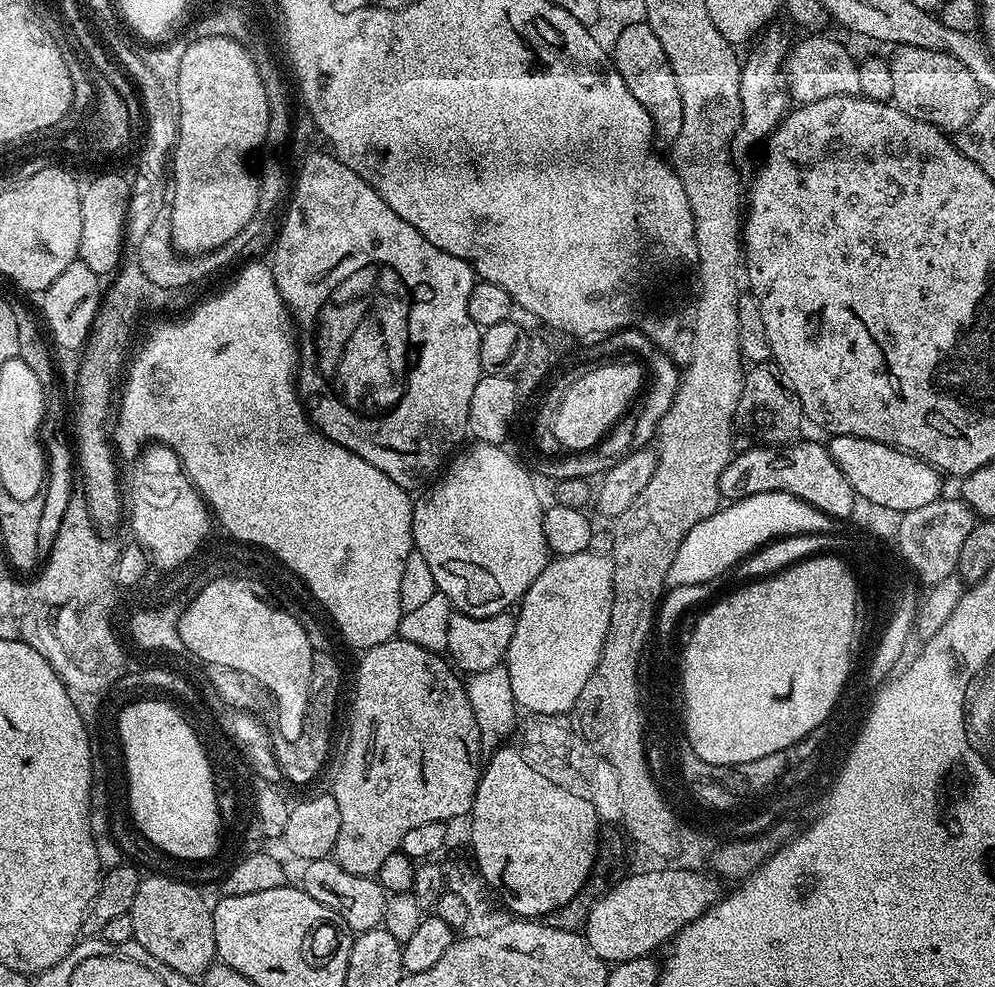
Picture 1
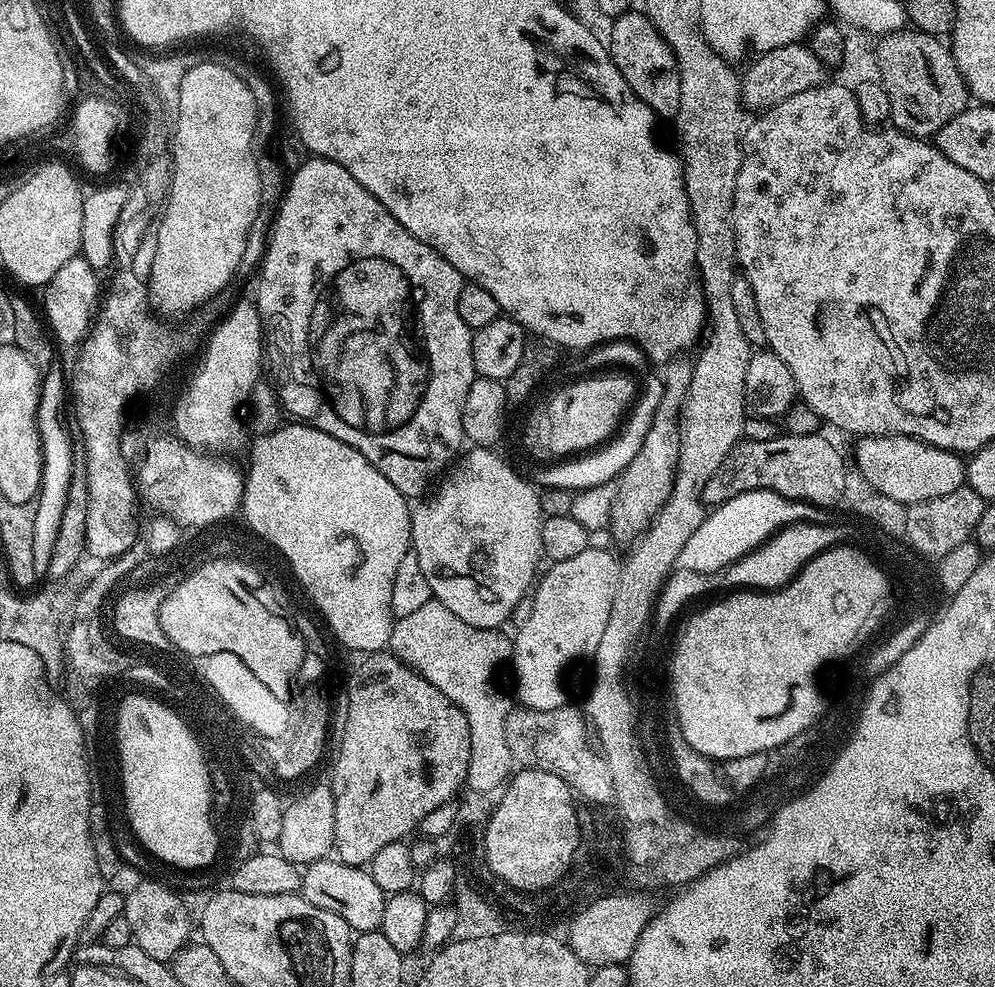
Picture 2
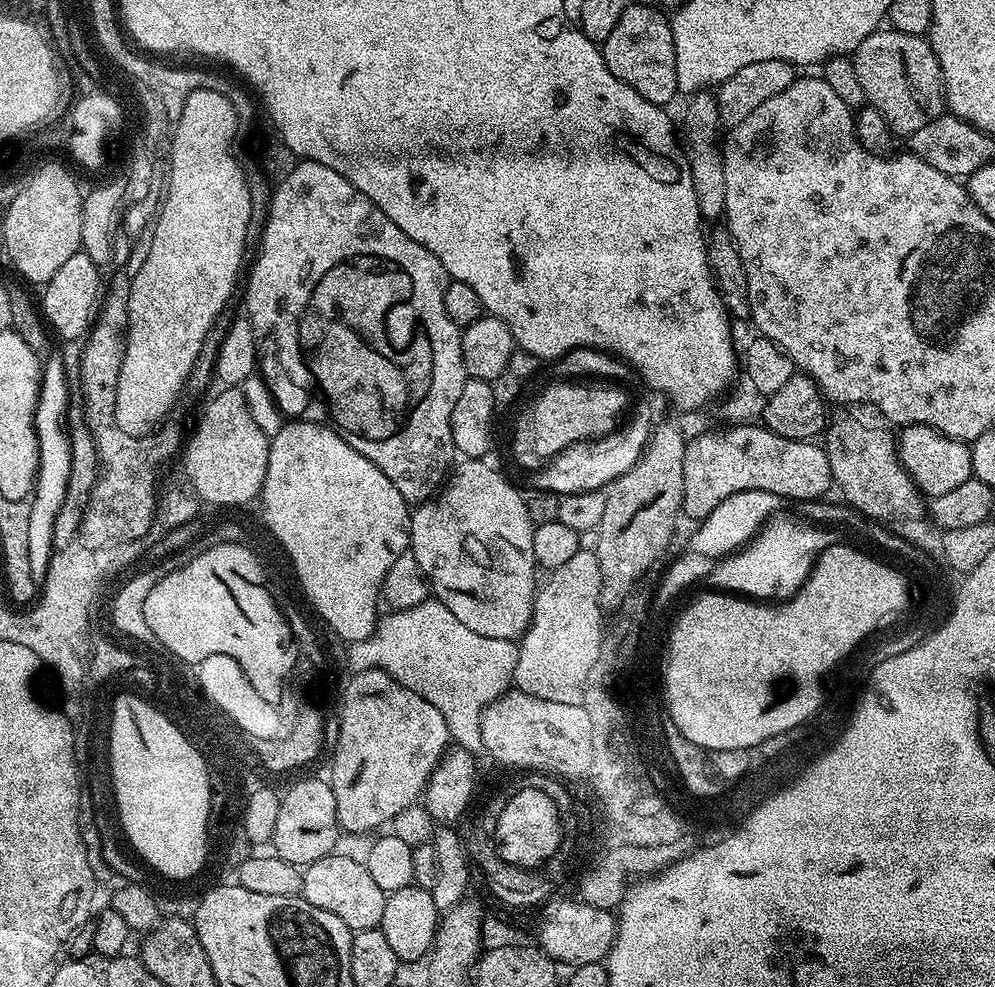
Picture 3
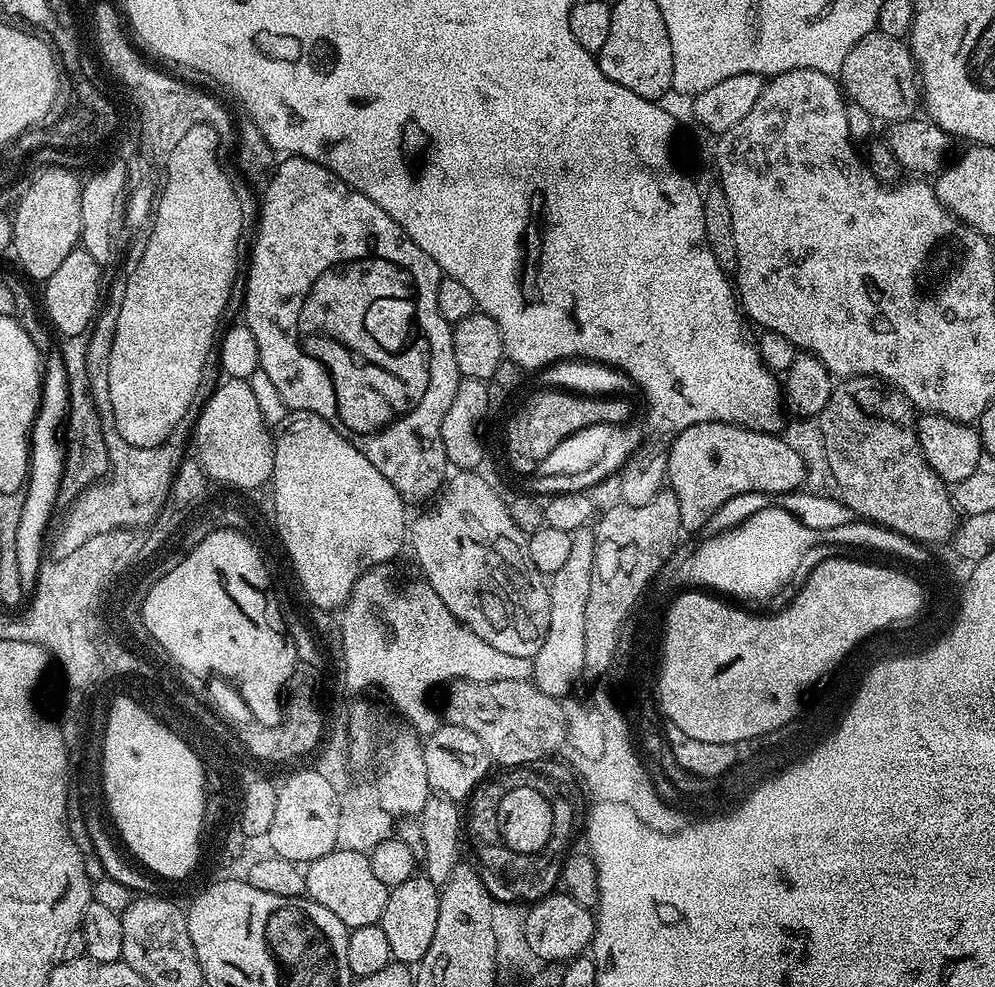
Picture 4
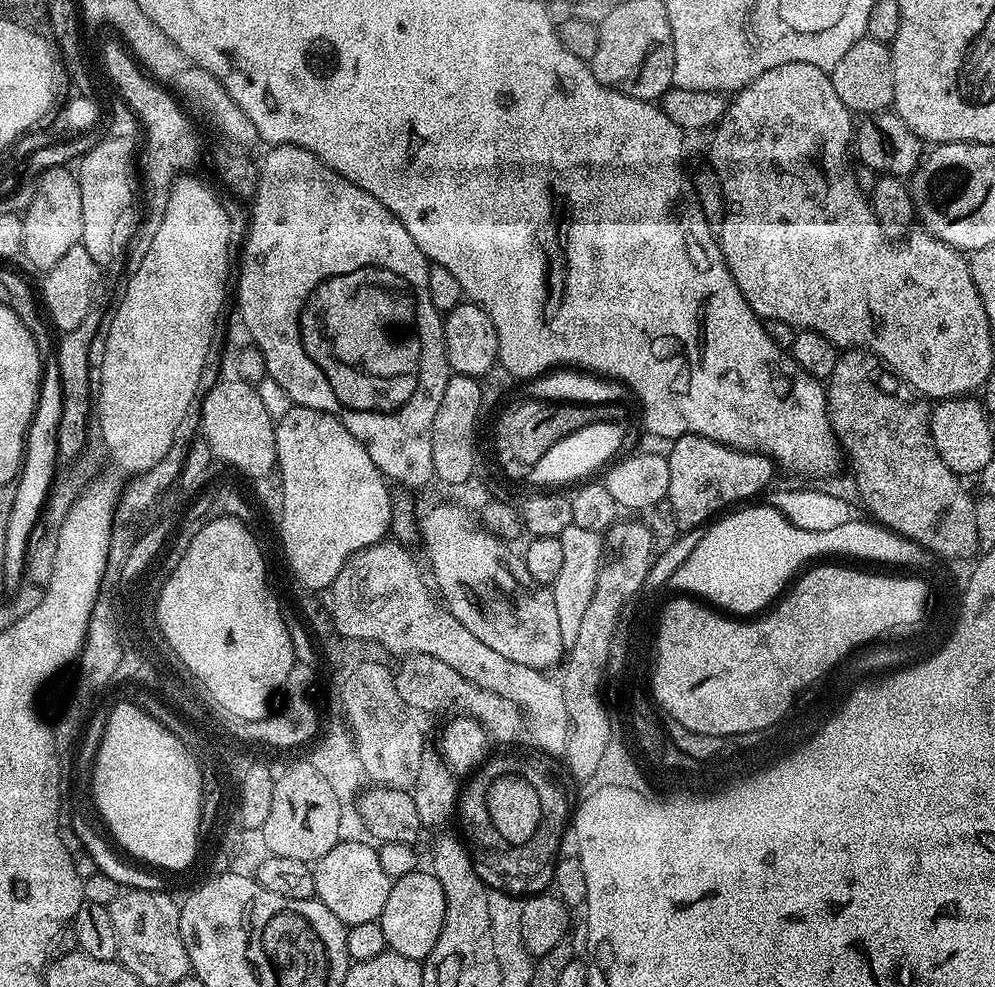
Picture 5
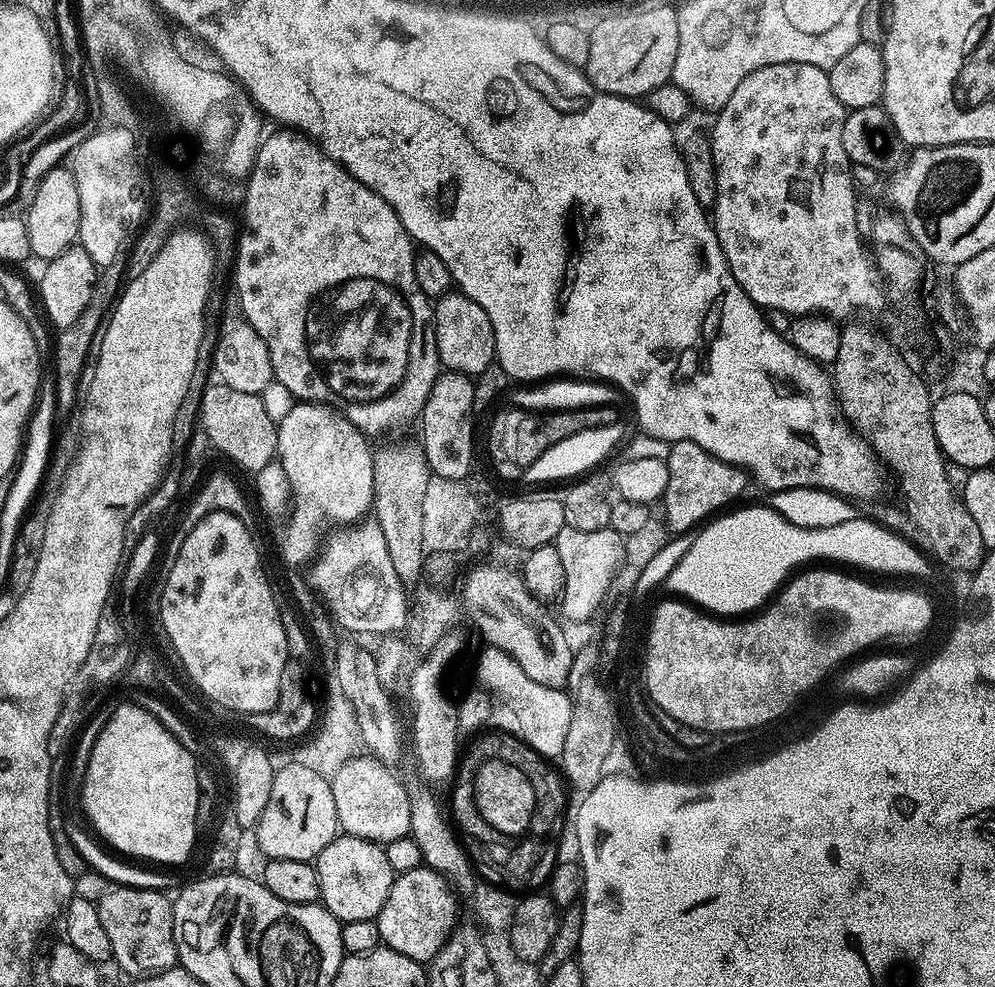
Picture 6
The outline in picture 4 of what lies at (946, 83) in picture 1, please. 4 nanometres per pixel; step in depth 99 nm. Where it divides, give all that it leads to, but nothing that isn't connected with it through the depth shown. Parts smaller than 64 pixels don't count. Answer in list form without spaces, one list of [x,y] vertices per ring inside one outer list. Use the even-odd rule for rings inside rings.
[[[878,30],[866,34],[866,38],[859,40],[854,50],[846,54],[846,62],[842,62],[842,70],[838,74],[838,83],[851,103],[853,100],[862,111],[869,112],[876,120],[911,120],[915,113],[912,111],[918,108],[918,73],[914,67],[912,49],[904,40],[890,38]]]

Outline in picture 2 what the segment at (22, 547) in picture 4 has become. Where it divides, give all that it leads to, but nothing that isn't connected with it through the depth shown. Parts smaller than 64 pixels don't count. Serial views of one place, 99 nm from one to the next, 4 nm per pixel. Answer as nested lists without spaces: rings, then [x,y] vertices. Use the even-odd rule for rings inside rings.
[[[51,368],[43,373],[40,387],[37,424],[39,426],[40,448],[43,450],[44,472],[40,483],[38,513],[34,522],[33,561],[34,570],[39,576],[47,575],[57,541],[58,525],[62,520],[66,493],[69,490],[70,470],[73,469],[72,436],[62,422],[64,396],[67,397],[66,374]]]

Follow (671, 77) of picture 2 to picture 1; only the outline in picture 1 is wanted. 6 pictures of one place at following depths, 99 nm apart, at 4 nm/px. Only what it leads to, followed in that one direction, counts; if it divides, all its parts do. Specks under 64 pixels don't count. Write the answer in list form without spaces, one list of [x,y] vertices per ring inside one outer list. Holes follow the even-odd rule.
[[[647,22],[626,26],[610,55],[612,65],[622,74],[622,82],[626,82],[626,90],[630,90],[630,94],[642,102],[646,114],[650,114],[655,139],[661,140],[664,146],[671,146],[682,130],[682,98],[666,50],[662,50],[662,42],[658,42],[654,30],[650,30]]]

